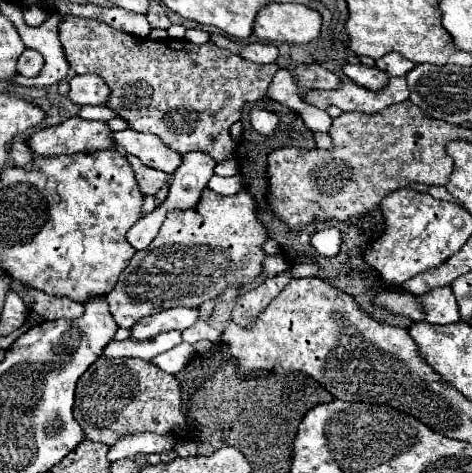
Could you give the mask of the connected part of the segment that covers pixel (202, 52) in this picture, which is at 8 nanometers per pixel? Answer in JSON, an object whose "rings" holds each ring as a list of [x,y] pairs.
{"rings":[[[64,16],[60,22],[60,40],[64,46],[64,54],[76,74],[98,74],[110,86],[110,104],[114,112],[118,112],[130,128],[136,132],[150,132],[160,136],[170,148],[180,154],[186,152],[206,152],[216,162],[234,158],[236,142],[230,138],[230,126],[240,120],[242,108],[246,102],[256,102],[266,96],[268,86],[278,70],[278,64],[254,64],[246,58],[232,54],[230,50],[216,48],[212,42],[192,44],[188,40],[146,40],[126,32],[120,32],[106,22],[96,18],[80,18],[80,16]]]}

